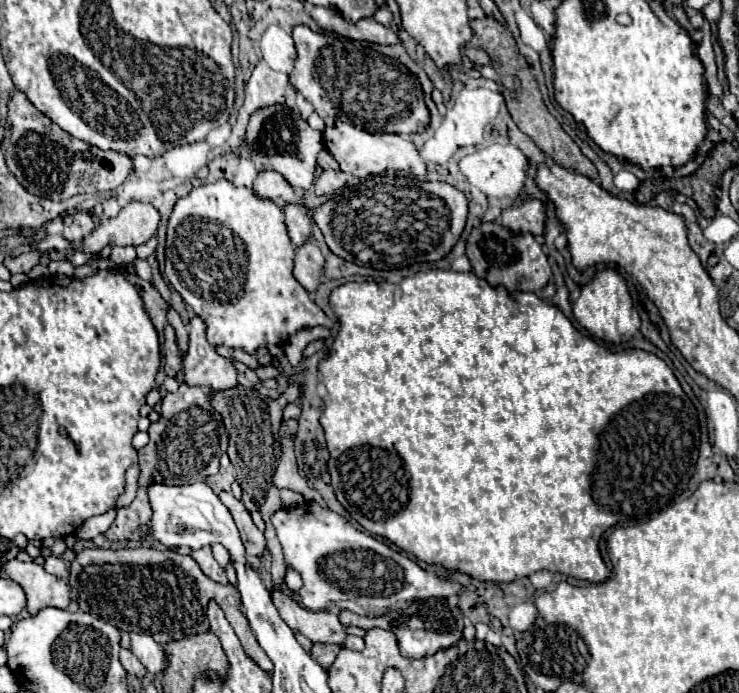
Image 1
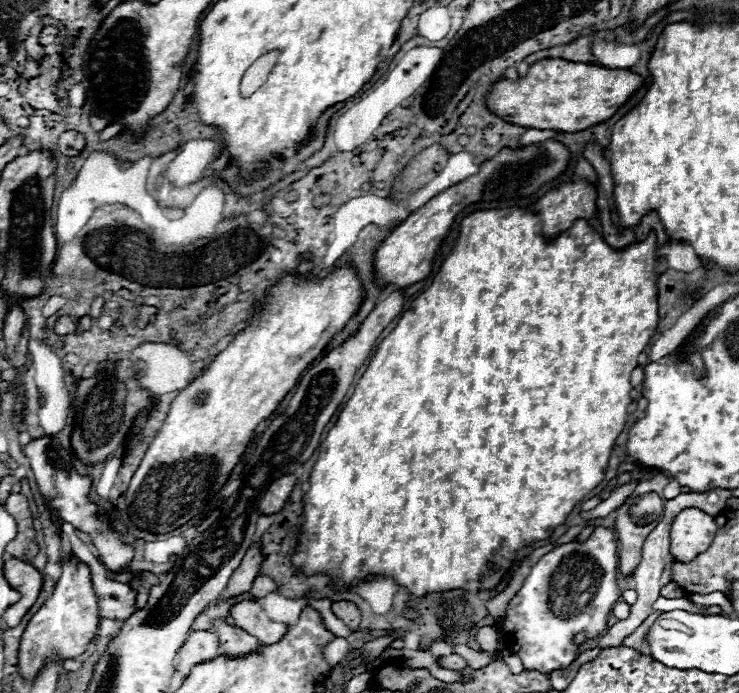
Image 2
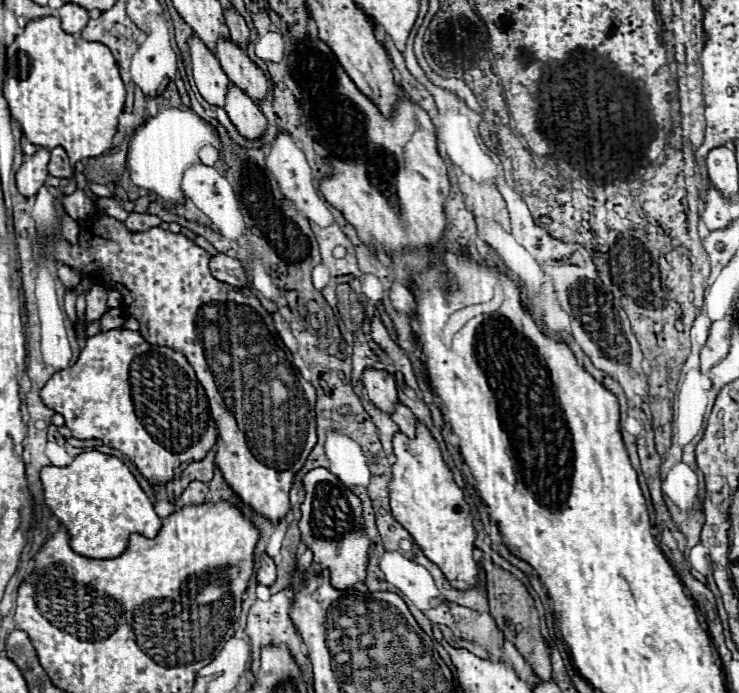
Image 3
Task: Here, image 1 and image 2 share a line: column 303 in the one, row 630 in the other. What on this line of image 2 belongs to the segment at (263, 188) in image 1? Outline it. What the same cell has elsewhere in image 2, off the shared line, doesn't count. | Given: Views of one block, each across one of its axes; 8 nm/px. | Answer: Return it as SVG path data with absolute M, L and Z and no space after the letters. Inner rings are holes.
M204 630L190 632L188 640L178 650L176 670L180 674L188 676L188 672L190 672L192 666L196 666L196 664L200 664L204 660L212 660L216 656L220 656L220 644L218 644L216 634L204 632Z

